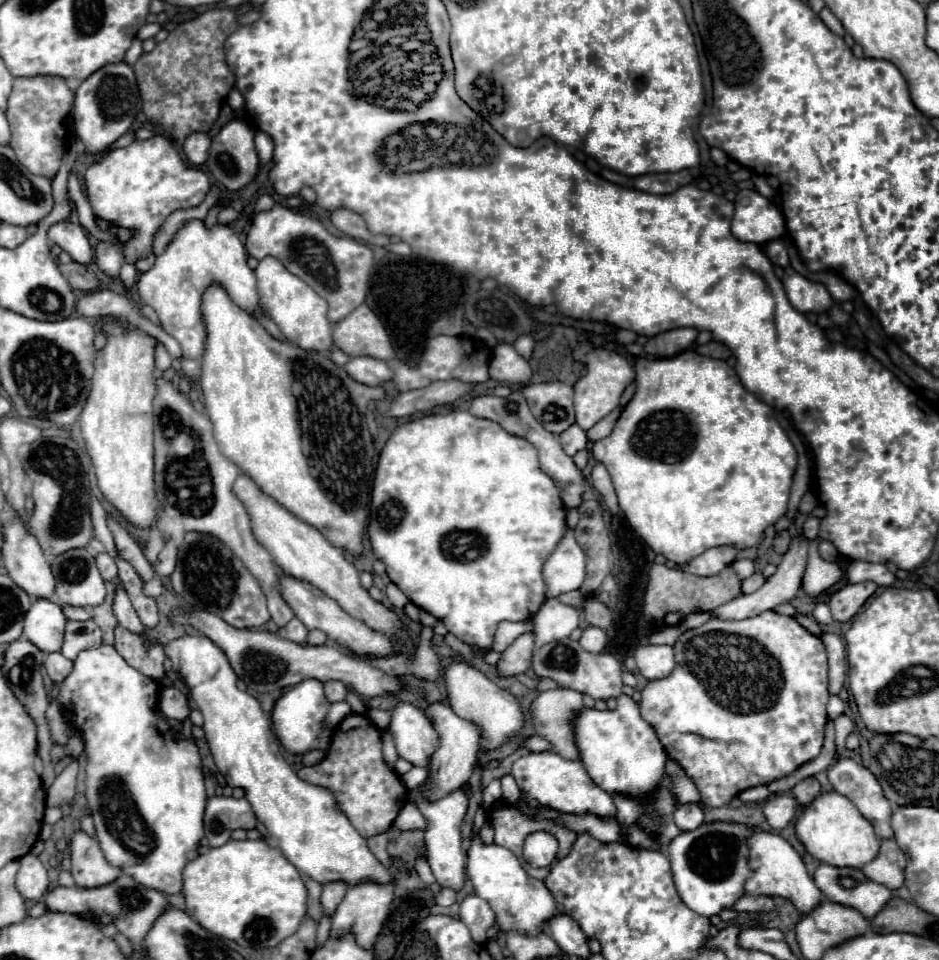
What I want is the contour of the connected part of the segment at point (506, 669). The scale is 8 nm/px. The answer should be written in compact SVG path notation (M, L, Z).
M533 632L519 636L519 638L501 654L501 660L495 664L495 672L497 672L501 678L509 678L509 676L515 676L515 674L523 674L523 672L529 668L533 644L535 644Z

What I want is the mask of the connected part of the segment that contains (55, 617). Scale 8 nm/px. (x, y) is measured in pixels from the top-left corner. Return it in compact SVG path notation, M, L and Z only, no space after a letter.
M35 600L25 616L23 636L47 654L59 652L63 646L65 622L67 620L61 612L61 606L51 600Z

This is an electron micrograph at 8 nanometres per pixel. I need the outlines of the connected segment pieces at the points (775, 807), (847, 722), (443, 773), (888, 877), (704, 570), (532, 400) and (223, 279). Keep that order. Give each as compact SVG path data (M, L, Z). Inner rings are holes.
M777 794L777 796L771 796L767 802L765 802L765 808L763 808L765 816L767 816L767 822L775 828L775 830L781 830L785 828L791 818L795 816L797 812L797 802L793 796L789 794Z
M841 714L835 722L835 744L837 744L837 754L845 752L845 738L855 730L855 724L851 718L847 718L845 714Z
M429 704L425 714L431 718L431 722L435 724L437 732L441 736L441 744L429 764L427 778L435 778L435 790L431 790L431 794L435 794L435 798L443 798L443 794L447 794L447 790L457 790L459 786L463 786L469 780L469 776L473 774L473 770L477 768L479 728L473 722L459 718L451 708L447 708L443 704Z
M893 838L881 840L879 856L863 866L863 874L867 874L867 878L887 886L893 892L903 886L903 870L905 870L905 854L901 852L901 848Z
M719 546L719 548L709 548L703 554L695 556L691 562L679 564L677 570L695 574L695 576L713 576L717 572L721 572L725 566L729 566L739 550L731 548L731 546Z
M563 382L530 383L522 387L521 393L531 408L531 414L549 432L561 434L575 422L571 386Z
M193 220L177 232L175 240L167 246L165 254L157 258L155 266L139 276L137 292L141 302L157 312L163 330L181 344L183 358L199 360L205 352L207 332L201 316L201 302L203 292L209 286L221 286L227 296L251 316L263 310L259 302L255 272L247 266L247 258L249 256L243 242L229 226L215 224L213 228L205 228L203 222Z

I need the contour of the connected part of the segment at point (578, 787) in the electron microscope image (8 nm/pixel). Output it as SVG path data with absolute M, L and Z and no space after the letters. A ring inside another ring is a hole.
M555 752L527 754L513 764L511 774L521 790L545 806L567 810L567 814L599 814L599 818L615 818L615 804L611 802L611 796L591 780L581 762L559 758Z

